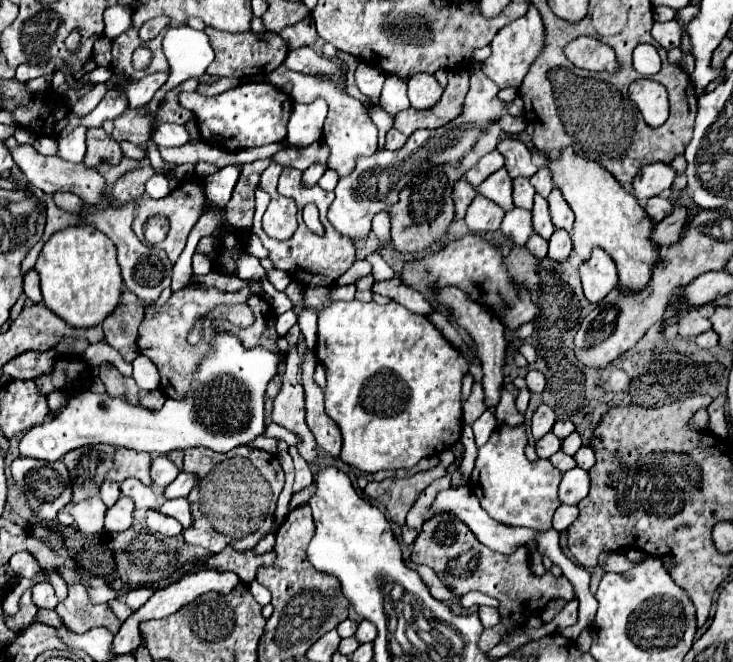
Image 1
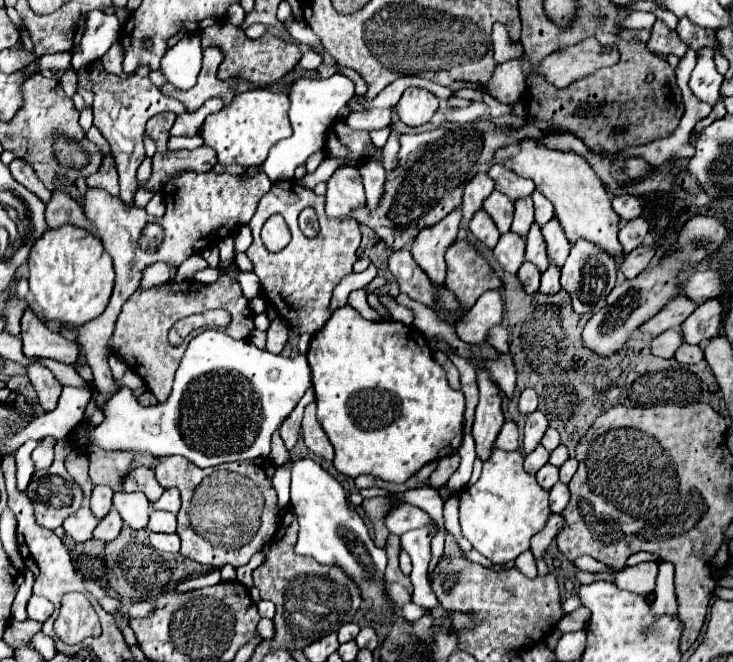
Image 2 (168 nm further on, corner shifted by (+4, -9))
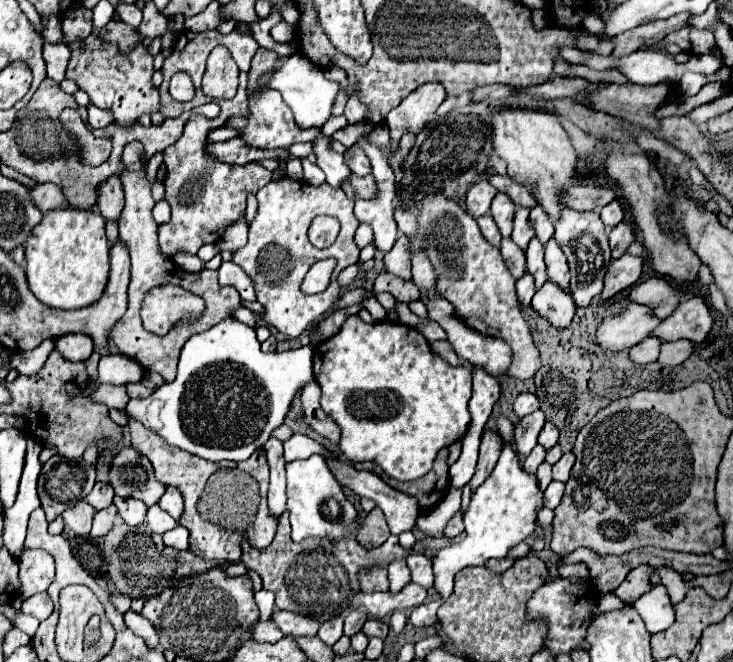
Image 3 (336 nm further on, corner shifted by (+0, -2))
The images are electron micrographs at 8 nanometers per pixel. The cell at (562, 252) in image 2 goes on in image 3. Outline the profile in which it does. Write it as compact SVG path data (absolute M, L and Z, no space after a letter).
M554 238L546 246L544 262L546 262L546 270L548 270L548 280L554 282L554 284L558 284L564 292L570 292L570 286L568 286L568 280L570 280L568 262L566 262L564 252L560 250L560 246L556 246Z

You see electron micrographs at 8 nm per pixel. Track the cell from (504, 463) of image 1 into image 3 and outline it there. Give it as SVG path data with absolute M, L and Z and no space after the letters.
M504 446L500 460L492 472L492 478L472 494L468 512L464 514L466 540L454 542L438 552L434 564L434 588L446 600L452 594L452 580L456 572L470 564L484 564L490 558L504 558L512 546L526 540L536 528L536 508L542 506L542 490L538 488L536 476L524 474L518 464L514 448Z

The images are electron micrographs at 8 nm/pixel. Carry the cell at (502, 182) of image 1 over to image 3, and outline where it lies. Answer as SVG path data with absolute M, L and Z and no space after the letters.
M496 194L496 198L492 200L492 206L490 206L490 214L492 214L502 238L508 238L512 232L514 212L516 212L516 206L512 206L512 202L508 202L508 196Z

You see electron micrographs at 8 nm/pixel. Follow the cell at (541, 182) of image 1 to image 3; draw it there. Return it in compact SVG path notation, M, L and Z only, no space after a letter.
M540 206L530 210L530 222L536 230L536 238L546 246L546 242L552 238L554 230L552 230L552 222L548 220L548 216L544 214L544 210L540 210Z

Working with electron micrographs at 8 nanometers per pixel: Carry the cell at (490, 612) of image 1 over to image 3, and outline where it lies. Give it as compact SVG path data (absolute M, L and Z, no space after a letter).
M452 488L438 506L418 516L418 522L416 522L418 528L434 538L440 538L446 522L460 510L460 496L462 496L462 490Z

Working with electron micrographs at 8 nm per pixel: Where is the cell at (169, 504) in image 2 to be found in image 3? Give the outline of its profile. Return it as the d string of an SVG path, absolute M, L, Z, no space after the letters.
M166 488L166 492L164 492L164 496L160 498L158 506L160 506L162 510L166 510L166 512L168 512L172 518L176 518L176 522L178 522L180 516L182 516L182 512L184 512L184 500L182 500L180 490L176 490L176 488Z

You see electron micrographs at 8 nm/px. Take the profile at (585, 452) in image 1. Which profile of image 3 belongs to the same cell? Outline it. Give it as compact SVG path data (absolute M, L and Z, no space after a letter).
M566 452L562 454L562 458L552 466L552 478L554 480L560 480L560 482L566 482L570 478L570 470L572 470L572 452Z

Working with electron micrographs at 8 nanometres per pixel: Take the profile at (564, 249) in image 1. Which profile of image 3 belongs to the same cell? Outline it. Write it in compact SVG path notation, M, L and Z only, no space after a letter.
M546 282L542 290L534 294L532 308L540 318L548 320L552 328L568 328L576 314L576 304L572 296L564 294L560 286L552 286L552 282Z

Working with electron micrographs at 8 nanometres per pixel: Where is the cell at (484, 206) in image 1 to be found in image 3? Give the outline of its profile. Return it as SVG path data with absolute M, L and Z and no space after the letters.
M482 216L482 218L478 218L478 226L480 226L480 232L482 232L482 236L492 244L492 246L496 246L496 248L500 248L500 232L496 230L496 224L492 222L492 216Z

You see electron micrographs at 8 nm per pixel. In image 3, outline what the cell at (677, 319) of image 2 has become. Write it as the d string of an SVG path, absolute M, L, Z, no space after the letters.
M630 302L622 312L602 320L596 330L596 344L608 352L628 350L636 342L642 342L658 324L660 320L652 318L650 310Z

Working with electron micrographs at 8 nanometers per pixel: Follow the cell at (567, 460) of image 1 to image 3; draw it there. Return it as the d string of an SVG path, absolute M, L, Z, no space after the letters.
M542 462L538 466L538 472L536 472L536 478L538 478L538 488L540 490L546 490L546 486L552 482L552 466Z

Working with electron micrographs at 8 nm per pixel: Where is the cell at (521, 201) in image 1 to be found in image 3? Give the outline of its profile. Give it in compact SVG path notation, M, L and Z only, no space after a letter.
M516 210L516 216L514 216L514 230L512 230L512 242L526 250L528 248L528 242L532 240L534 236L534 230L532 230L532 224L528 222L528 214L530 210Z

